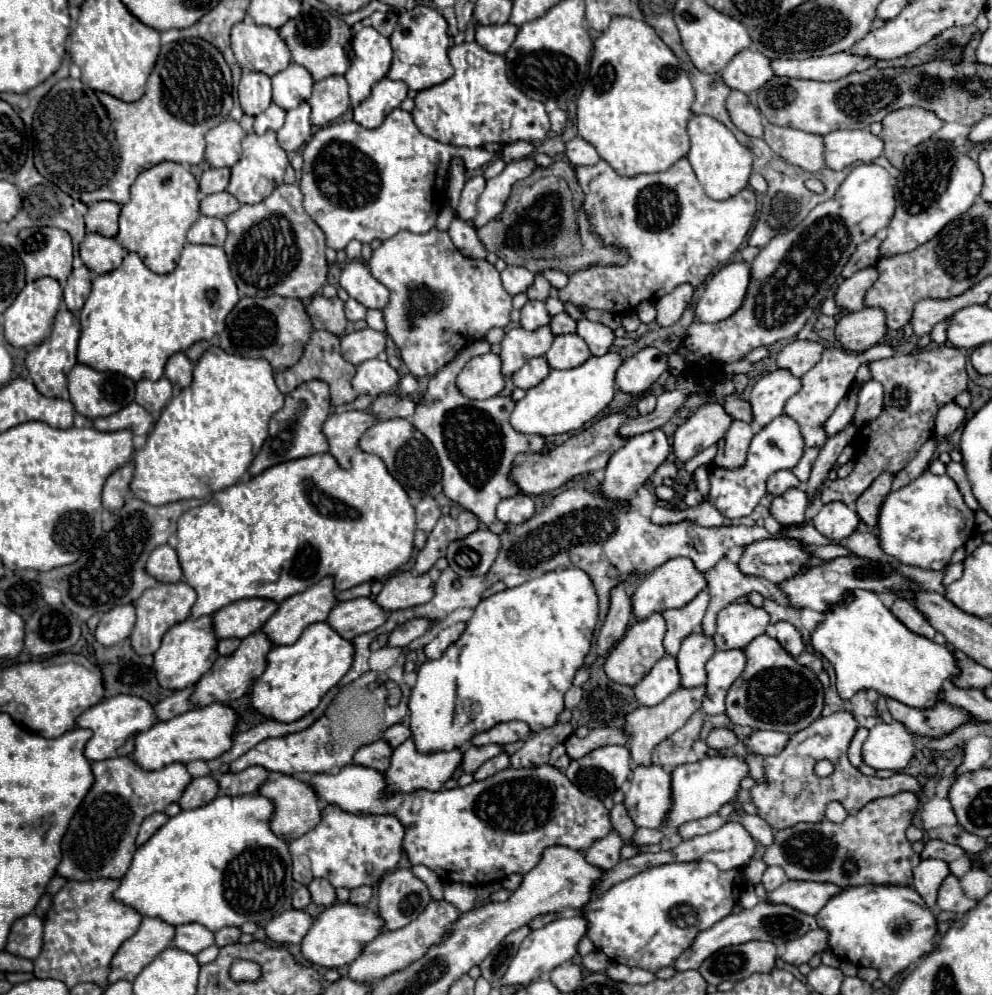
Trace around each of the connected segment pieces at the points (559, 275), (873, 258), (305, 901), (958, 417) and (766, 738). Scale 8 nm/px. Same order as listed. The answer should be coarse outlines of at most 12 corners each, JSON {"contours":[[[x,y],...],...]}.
{"contours":[[[548,268],[542,274],[554,288],[564,288],[568,276]],[[880,240],[860,244],[842,276],[850,278],[862,268],[876,266]],[[298,886],[292,896],[292,906],[302,910],[310,898],[306,886]],[[946,404],[936,416],[936,440],[964,422],[964,408]],[[754,730],[746,750],[772,756],[784,748],[790,736],[782,732]]]}

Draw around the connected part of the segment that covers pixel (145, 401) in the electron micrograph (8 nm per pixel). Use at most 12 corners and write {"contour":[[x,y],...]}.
{"contour":[[168,378],[136,384],[136,402],[154,418],[172,398]]}

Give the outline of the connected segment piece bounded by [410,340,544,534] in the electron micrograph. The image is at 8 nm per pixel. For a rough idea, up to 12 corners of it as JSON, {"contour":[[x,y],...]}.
{"contour":[[486,340],[430,380],[410,422],[436,450],[446,498],[494,534],[520,452],[544,438],[508,424],[514,400],[470,400],[456,376]]}

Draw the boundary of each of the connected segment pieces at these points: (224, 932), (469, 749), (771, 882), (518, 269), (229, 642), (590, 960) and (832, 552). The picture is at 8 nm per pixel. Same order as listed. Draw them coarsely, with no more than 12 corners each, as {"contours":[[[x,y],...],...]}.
{"contours":[[[222,928],[214,934],[216,946],[236,944],[238,928]],[[474,746],[462,748],[460,768],[476,772],[486,760],[498,756],[502,746]],[[768,866],[762,884],[768,892],[786,882],[784,870]],[[508,266],[502,284],[510,296],[526,292],[534,274],[522,266]],[[226,638],[218,642],[218,656],[232,654],[240,640]],[[594,950],[582,958],[588,972],[604,972],[608,958]],[[839,544],[816,548],[813,558],[828,561],[848,556],[850,551]]]}

